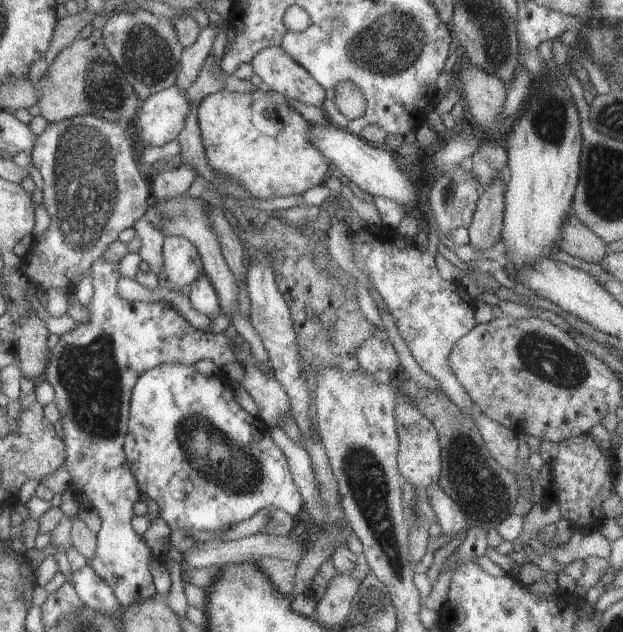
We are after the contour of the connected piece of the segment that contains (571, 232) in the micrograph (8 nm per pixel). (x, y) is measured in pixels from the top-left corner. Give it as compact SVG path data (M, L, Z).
M574 214L569 215L561 225L561 239L557 247L587 263L597 263L605 257L607 244L589 231Z

